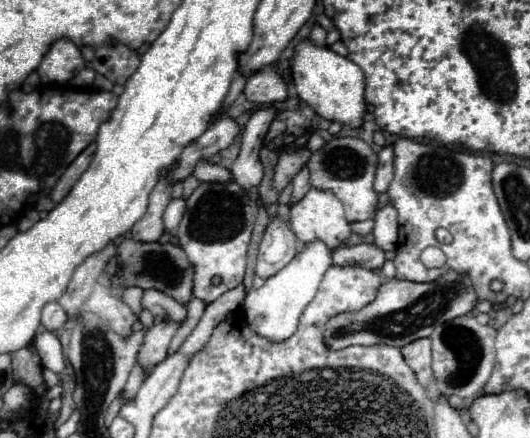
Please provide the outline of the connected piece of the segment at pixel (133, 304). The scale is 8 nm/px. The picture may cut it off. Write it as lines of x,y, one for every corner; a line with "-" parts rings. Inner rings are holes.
135,286
123,290
123,300
125,300
125,304
129,304
129,308
133,308
133,314
137,318
141,314
141,296
143,296
143,290
135,288

